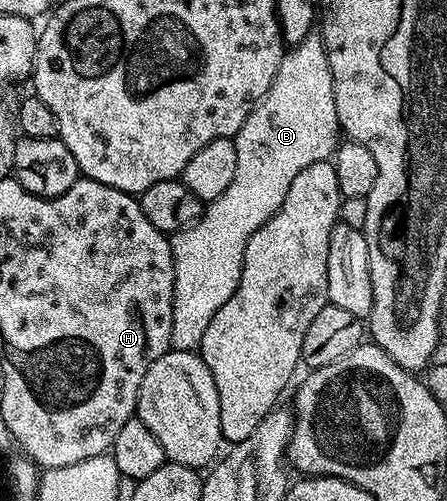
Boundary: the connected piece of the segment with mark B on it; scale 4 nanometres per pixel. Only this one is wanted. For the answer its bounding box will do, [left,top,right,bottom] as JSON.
[170,31,340,352]

